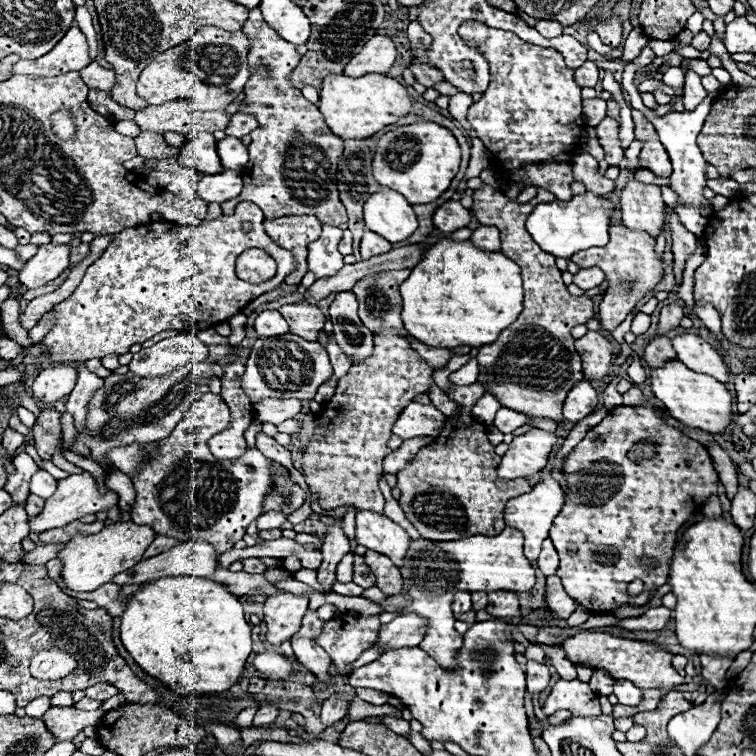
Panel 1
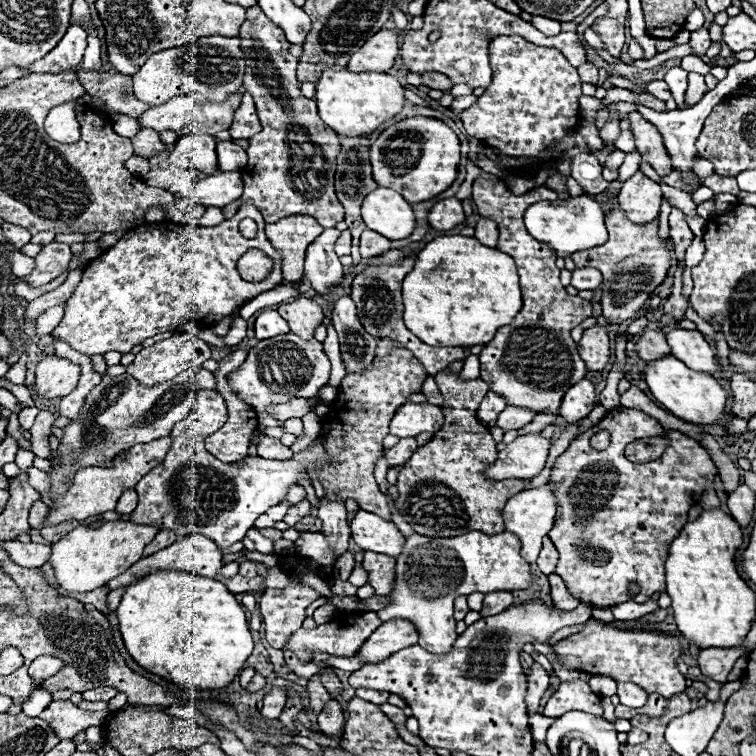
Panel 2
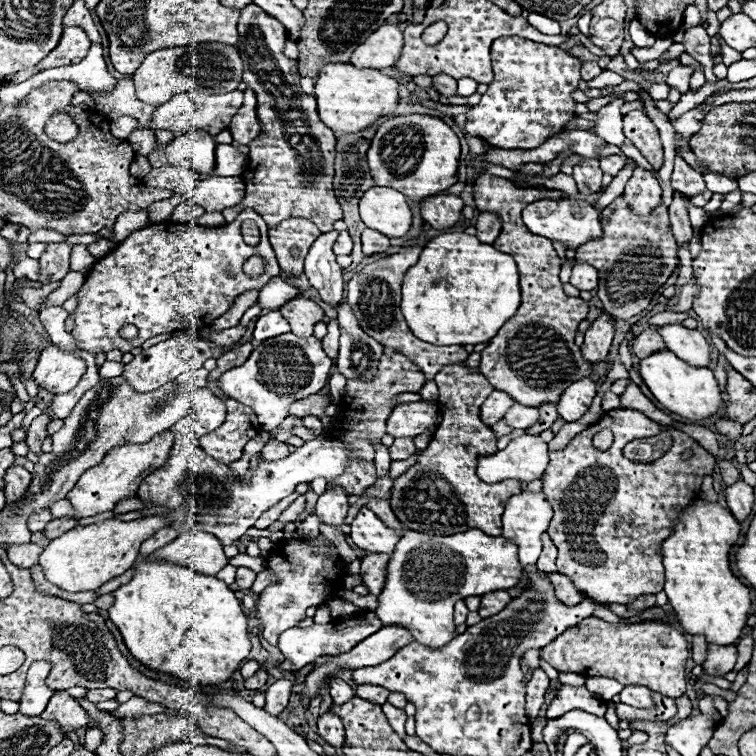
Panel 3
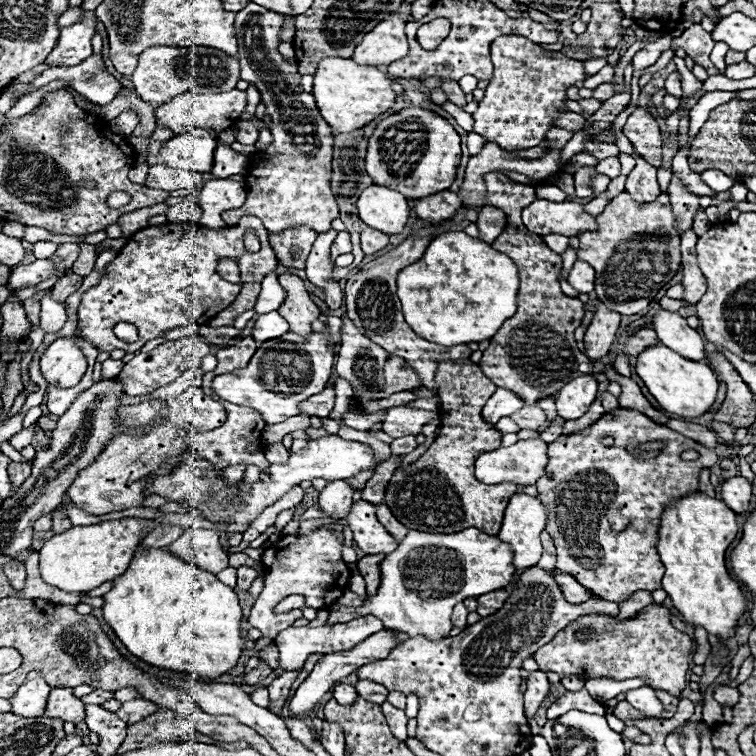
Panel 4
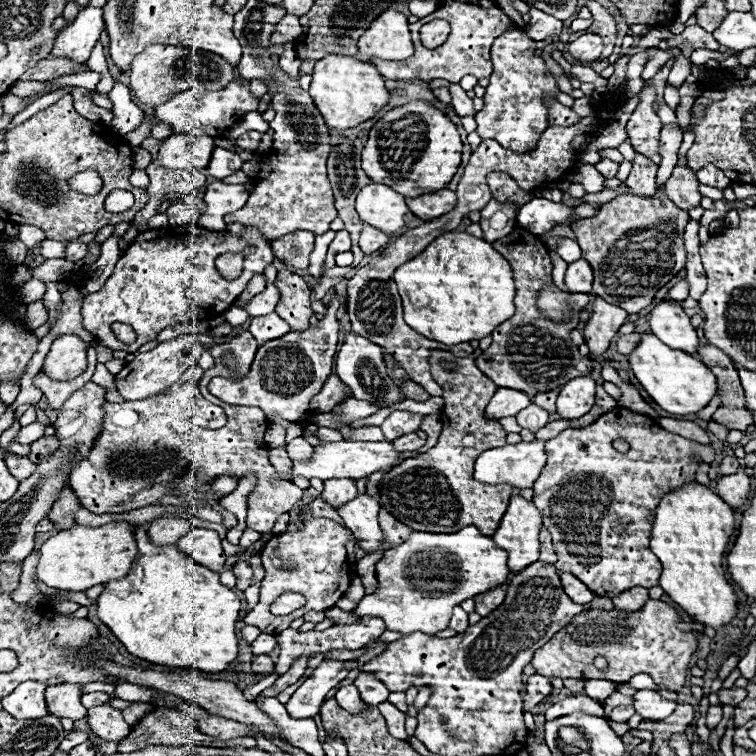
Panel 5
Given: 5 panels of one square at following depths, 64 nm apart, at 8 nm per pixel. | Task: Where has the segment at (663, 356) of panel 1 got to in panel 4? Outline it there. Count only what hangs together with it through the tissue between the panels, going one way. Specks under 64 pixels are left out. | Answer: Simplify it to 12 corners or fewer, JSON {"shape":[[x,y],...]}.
{"shape":[[638,330],[622,342],[622,352],[636,356],[656,344],[656,332]]}

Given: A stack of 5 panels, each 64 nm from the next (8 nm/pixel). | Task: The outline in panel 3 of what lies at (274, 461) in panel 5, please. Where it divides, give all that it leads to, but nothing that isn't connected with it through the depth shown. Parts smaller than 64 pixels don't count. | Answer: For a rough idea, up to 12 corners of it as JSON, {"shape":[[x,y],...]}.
{"shape":[[278,440],[262,448],[264,460],[280,460],[290,454],[288,446]]}

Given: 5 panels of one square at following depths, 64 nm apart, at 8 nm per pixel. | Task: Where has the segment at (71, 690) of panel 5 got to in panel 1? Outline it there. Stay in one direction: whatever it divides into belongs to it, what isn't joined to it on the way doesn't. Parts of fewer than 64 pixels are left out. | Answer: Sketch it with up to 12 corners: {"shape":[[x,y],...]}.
{"shape":[[52,706],[42,716],[60,740],[72,740],[96,726],[102,710]]}

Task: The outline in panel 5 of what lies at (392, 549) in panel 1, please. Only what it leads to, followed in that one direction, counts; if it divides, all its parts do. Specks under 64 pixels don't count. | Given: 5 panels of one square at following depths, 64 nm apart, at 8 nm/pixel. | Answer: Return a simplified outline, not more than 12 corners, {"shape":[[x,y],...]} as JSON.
{"shape":[[358,494],[338,508],[364,552],[382,550],[380,504]]}

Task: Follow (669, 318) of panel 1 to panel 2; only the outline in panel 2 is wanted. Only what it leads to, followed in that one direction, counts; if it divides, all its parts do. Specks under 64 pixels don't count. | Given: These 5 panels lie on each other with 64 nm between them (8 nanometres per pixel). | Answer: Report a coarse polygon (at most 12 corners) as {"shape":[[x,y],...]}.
{"shape":[[684,260],[676,272],[674,292],[662,306],[664,314],[682,320],[688,308],[682,296],[680,280],[684,272]]}

